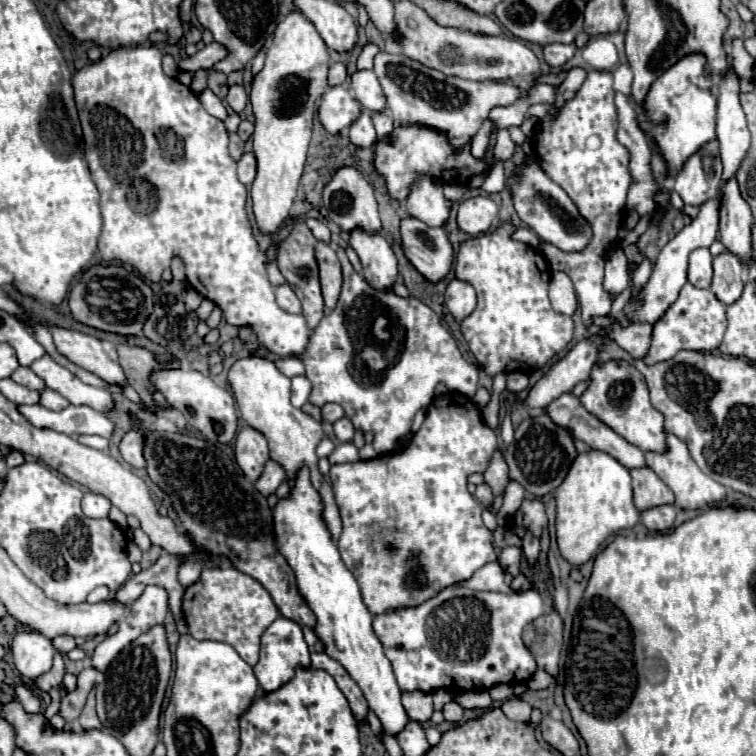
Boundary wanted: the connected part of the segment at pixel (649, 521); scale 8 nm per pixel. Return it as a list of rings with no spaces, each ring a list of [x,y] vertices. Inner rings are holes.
[[[656,506],[656,508],[644,510],[644,512],[640,514],[642,524],[644,524],[648,530],[654,530],[654,532],[670,530],[670,528],[674,526],[674,518],[676,518],[674,506]]]

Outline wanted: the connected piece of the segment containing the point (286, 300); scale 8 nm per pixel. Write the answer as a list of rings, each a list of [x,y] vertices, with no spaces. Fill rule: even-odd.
[[[288,284],[276,288],[276,302],[288,314],[300,314],[302,312],[302,304],[300,304],[300,300],[296,298],[296,294],[292,292],[292,288]]]

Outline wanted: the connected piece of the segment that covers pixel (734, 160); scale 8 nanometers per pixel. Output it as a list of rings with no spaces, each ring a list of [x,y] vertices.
[[[730,70],[724,78],[718,80],[718,124],[716,124],[716,140],[720,144],[720,156],[724,164],[722,184],[736,176],[748,148],[750,148],[750,132],[746,126],[746,116],[740,108],[738,100],[738,82],[734,72]]]

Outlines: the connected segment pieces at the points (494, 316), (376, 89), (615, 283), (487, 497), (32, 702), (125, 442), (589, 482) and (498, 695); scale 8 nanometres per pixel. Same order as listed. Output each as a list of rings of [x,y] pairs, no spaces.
[[[500,224],[494,232],[468,238],[466,242],[460,244],[460,250],[456,256],[456,268],[454,268],[456,278],[470,282],[478,294],[478,306],[462,322],[460,330],[472,354],[476,356],[478,364],[490,376],[496,376],[500,372],[514,372],[514,370],[534,372],[542,368],[554,354],[566,348],[574,332],[572,318],[556,314],[550,306],[550,300],[548,300],[550,268],[548,268],[548,262],[544,260],[544,254],[528,244],[512,240],[510,238],[512,232],[514,232],[512,224]]]
[[[356,70],[350,76],[350,88],[354,92],[354,98],[362,104],[362,108],[372,112],[380,112],[386,108],[386,96],[372,70]]]
[[[616,248],[606,258],[606,276],[604,276],[604,290],[618,296],[628,286],[628,264],[622,248]]]
[[[482,484],[482,486],[478,486],[476,488],[476,492],[474,492],[474,496],[482,502],[482,506],[486,506],[486,508],[492,508],[492,502],[494,502],[494,494],[492,494],[492,490],[488,488],[488,484]]]
[[[16,686],[16,696],[22,702],[26,712],[38,712],[40,710],[40,698],[34,692],[30,692],[26,686]]]
[[[130,430],[124,434],[124,438],[118,444],[118,450],[122,454],[122,458],[132,466],[132,468],[144,468],[146,460],[142,456],[142,446],[144,446],[144,436],[142,432]]]
[[[590,450],[580,454],[560,488],[556,498],[556,538],[564,560],[574,566],[588,562],[600,546],[620,530],[634,528],[638,522],[638,510],[632,502],[630,472],[618,460],[606,452]]]
[[[498,684],[498,686],[490,688],[488,692],[490,692],[490,696],[492,696],[494,700],[508,700],[508,698],[512,696],[512,686],[508,686],[508,684]]]

